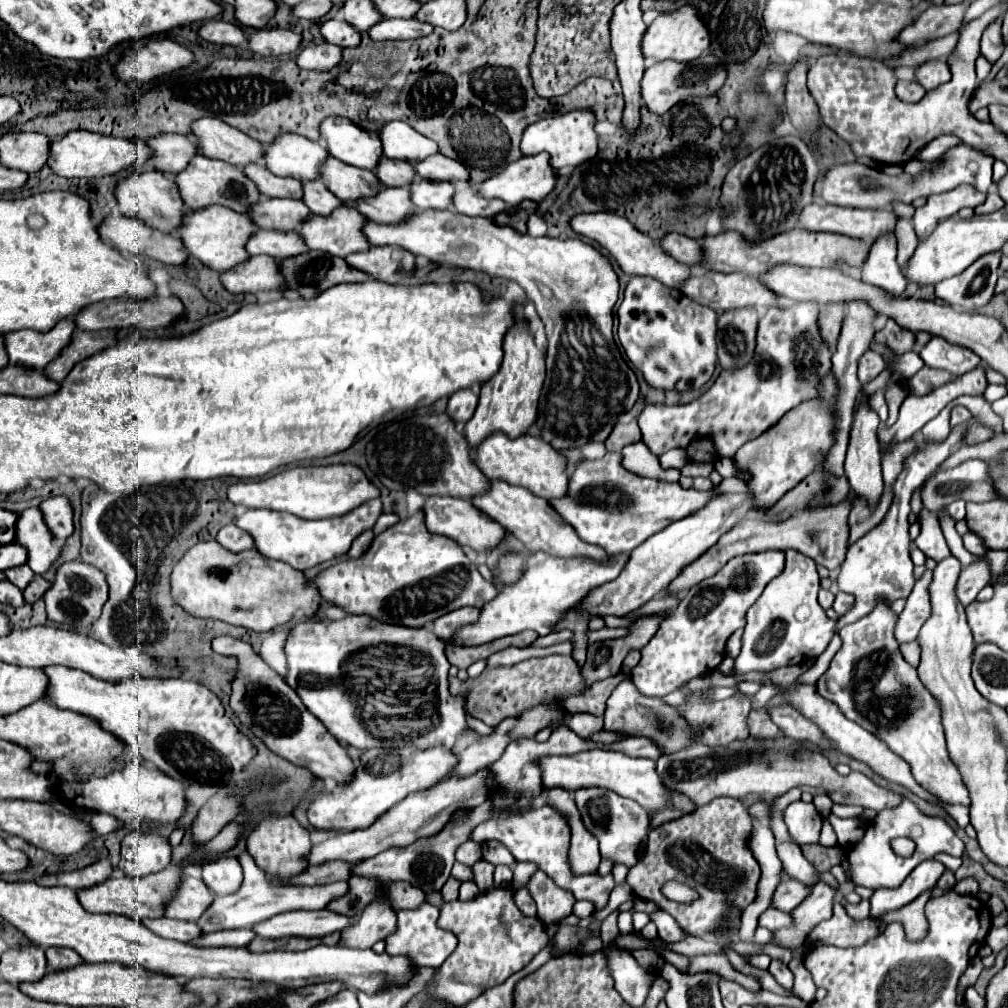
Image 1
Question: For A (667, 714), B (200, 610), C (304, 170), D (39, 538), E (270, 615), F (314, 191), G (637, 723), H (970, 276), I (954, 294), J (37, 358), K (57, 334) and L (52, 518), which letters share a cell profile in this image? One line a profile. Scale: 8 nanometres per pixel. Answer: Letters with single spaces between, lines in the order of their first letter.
A G
B E
C
D
F
H I
J K
L

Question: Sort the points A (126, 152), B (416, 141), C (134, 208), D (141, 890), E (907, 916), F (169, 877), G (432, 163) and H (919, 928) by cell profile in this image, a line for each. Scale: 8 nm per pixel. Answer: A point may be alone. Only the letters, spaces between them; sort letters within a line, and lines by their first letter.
A
B
C
D F
E H
G

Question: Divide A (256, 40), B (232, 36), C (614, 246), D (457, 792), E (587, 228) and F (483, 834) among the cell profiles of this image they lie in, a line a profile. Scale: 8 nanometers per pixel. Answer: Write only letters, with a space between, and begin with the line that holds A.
A
B
C E
D
F

